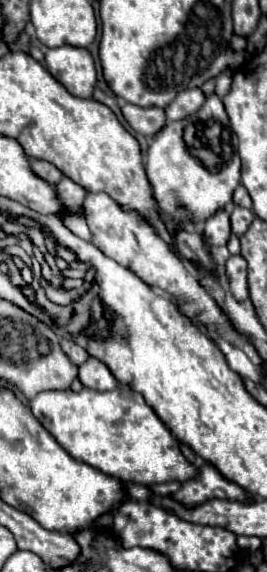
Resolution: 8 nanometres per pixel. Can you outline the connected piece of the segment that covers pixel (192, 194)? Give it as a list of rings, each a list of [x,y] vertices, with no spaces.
[[[180,120],[180,122],[168,122],[164,130],[160,130],[148,148],[148,164],[146,164],[146,176],[154,188],[154,198],[162,212],[170,214],[178,222],[204,222],[218,210],[226,208],[232,202],[232,194],[236,186],[240,185],[240,158],[235,153],[231,159],[220,168],[220,172],[206,170],[188,150],[182,140],[184,126],[192,122]]]

